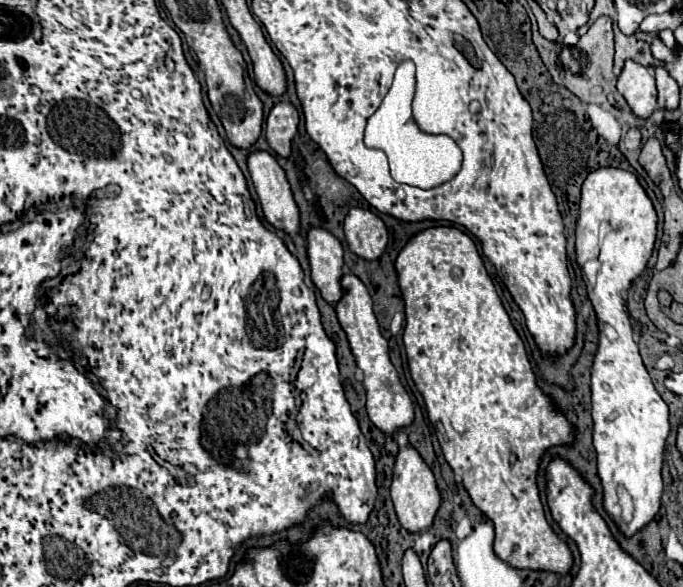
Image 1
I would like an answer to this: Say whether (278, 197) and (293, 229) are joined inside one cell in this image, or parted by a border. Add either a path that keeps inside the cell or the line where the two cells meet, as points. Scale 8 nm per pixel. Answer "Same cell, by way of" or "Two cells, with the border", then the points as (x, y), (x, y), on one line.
Same cell, by way of (287, 213)

